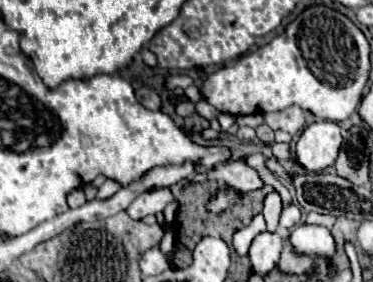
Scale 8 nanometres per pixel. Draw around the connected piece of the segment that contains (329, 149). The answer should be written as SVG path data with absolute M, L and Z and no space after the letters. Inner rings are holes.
M317 121L303 129L297 145L295 157L297 163L307 171L323 171L333 165L341 147L341 127L333 121Z

